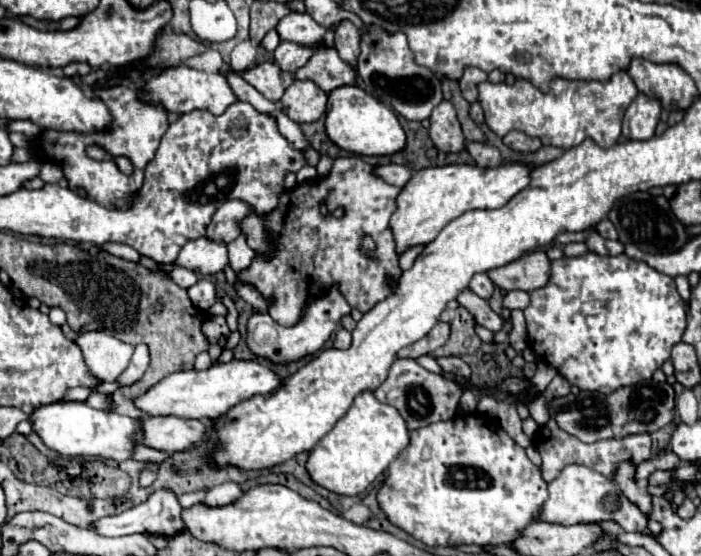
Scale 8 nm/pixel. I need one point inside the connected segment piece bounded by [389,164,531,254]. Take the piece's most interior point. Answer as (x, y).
(433, 197)

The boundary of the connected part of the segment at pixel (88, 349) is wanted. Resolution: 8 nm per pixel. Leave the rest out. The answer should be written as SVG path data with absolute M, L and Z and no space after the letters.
M85 332L75 342L83 352L89 374L101 382L115 382L129 366L135 350L105 332Z

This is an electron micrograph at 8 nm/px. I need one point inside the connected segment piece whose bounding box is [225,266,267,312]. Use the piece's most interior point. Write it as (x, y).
(248, 292)

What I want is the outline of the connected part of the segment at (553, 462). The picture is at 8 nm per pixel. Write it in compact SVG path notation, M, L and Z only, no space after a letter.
M549 418L549 422L545 426L539 426L539 430L533 436L533 446L539 450L539 454L543 458L541 472L543 472L545 480L557 478L557 474L569 464L583 464L583 466L603 474L605 478L613 480L613 476L617 472L617 466L621 462L633 462L637 466L637 464L641 464L645 460L651 460L651 456L653 456L653 452L651 452L651 436L649 434L629 434L629 436L619 438L619 440L617 438L609 438L609 440L585 444L579 438L575 438L575 436L567 434L565 430L561 430L553 418Z

